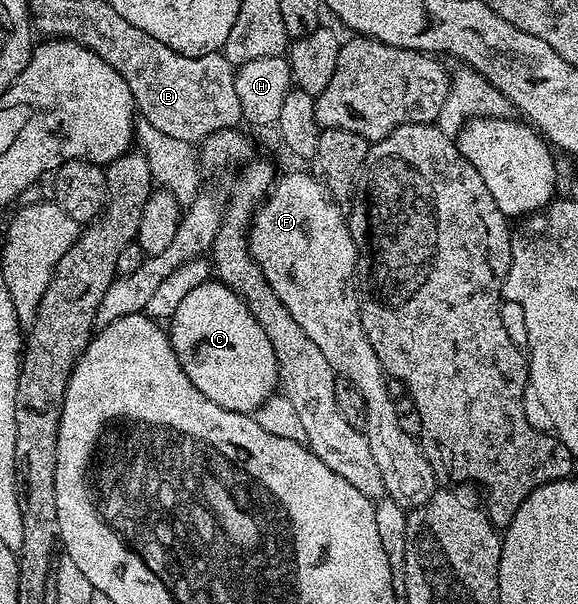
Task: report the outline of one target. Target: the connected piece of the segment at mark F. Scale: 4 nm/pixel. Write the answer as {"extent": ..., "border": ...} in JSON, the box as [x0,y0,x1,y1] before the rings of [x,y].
{"extent":[248,173,436,510],"border":[[[286,173],[283,177],[281,174],[267,193],[266,200],[254,210],[254,219],[248,230],[250,254],[254,256],[264,279],[268,279],[268,287],[272,287],[276,299],[280,299],[280,303],[284,303],[288,309],[288,315],[300,323],[304,335],[308,335],[308,339],[320,347],[320,352],[324,354],[324,359],[328,359],[335,374],[348,378],[356,391],[360,391],[366,408],[364,432],[368,439],[368,451],[372,451],[372,459],[376,459],[376,467],[380,467],[380,479],[384,479],[388,496],[400,503],[404,510],[420,509],[436,491],[434,468],[428,463],[419,438],[400,427],[400,419],[396,419],[395,398],[390,397],[390,389],[386,386],[388,378],[382,371],[380,359],[376,359],[376,351],[372,351],[372,343],[368,343],[368,335],[364,335],[358,314],[359,294],[356,292],[358,252],[347,218],[343,210],[342,213],[338,210],[341,208],[318,178],[306,173]]]}

